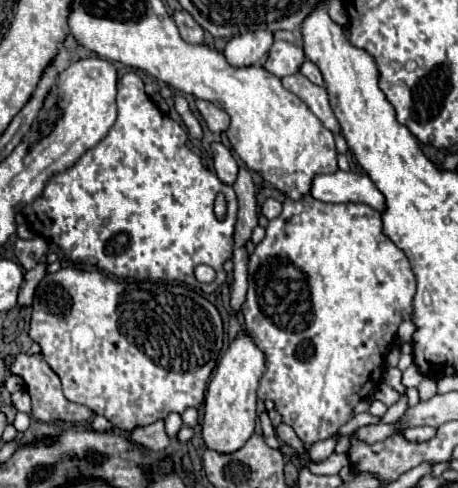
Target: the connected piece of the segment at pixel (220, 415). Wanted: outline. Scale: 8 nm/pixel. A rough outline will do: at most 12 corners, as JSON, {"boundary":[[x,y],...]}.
{"boundary":[[240,333],[212,373],[202,441],[234,453],[256,427],[264,353]]}

